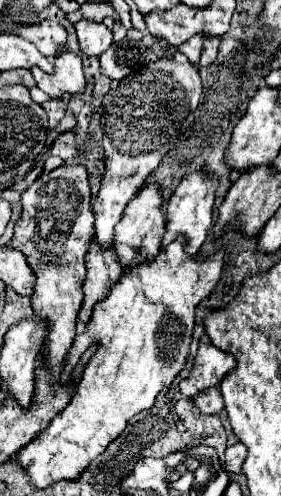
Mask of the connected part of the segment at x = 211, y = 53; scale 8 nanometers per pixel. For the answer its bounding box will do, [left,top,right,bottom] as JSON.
[201,36,221,66]

